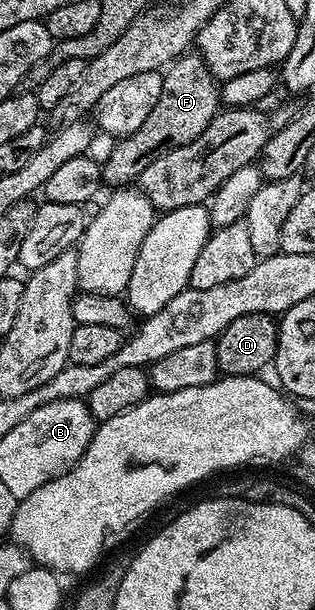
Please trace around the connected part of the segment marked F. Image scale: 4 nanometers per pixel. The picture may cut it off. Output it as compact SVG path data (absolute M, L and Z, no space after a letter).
M199 54L180 55L162 72L162 76L161 97L157 97L153 113L145 117L137 133L129 133L119 139L109 159L101 165L103 182L108 188L122 189L134 184L141 177L141 173L145 173L145 169L149 169L149 165L157 161L157 157L181 145L189 145L189 141L197 141L197 137L205 133L205 129L221 110L220 84Z

